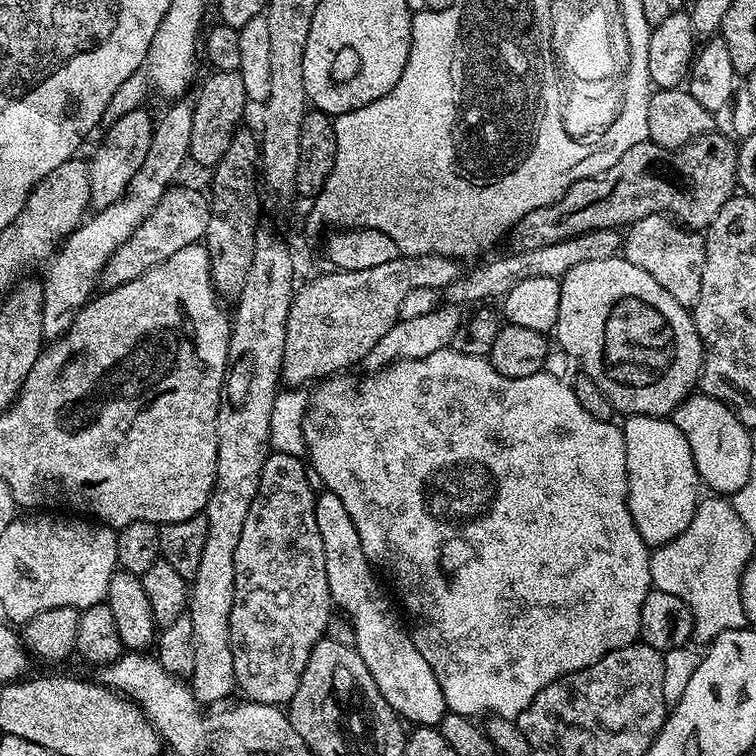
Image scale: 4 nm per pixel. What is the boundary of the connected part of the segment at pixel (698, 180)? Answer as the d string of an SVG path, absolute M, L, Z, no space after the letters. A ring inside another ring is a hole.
M713 130L707 136L697 136L692 143L675 150L659 148L651 142L630 146L630 150L620 152L617 160L611 161L600 176L570 185L554 203L530 210L530 214L523 216L514 229L515 247L534 250L590 230L620 230L647 216L665 214L689 230L707 229L718 210L722 210L737 191L738 144L731 135L719 136L718 132Z

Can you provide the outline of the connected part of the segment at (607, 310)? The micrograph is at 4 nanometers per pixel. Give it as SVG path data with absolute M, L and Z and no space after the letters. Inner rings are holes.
M617 254L610 258L602 258L602 262L582 262L582 266L574 266L560 280L560 297L558 298L558 322L554 329L554 337L560 343L560 348L564 352L569 352L578 363L581 364L583 375L589 376L595 384L602 390L602 394L612 403L613 409L617 413L624 412L625 417L630 416L663 416L671 417L676 407L688 399L694 389L701 383L704 370L704 344L700 341L700 335L696 329L696 323L692 321L692 313L687 308L683 308L646 270L641 270L639 266L634 266L634 262L625 260L623 255Z

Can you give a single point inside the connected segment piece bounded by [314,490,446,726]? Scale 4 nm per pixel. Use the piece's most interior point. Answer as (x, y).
(407, 683)

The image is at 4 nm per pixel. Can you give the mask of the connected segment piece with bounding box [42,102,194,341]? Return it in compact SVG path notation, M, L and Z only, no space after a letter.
M172 102L168 109L164 112L164 117L159 117L158 123L155 125L152 134L152 145L148 147L148 156L142 162L142 166L134 174L134 178L128 184L128 191L124 193L123 198L118 202L107 205L96 217L85 219L80 227L74 229L68 235L68 239L63 241L62 247L51 257L50 263L47 265L48 273L42 276L44 285L44 301L42 302L42 330L45 337L49 341L60 339L68 331L68 327L72 324L72 319L76 317L77 312L88 303L90 293L88 287L97 283L100 271L104 269L104 264L110 258L110 254L114 254L114 250L118 246L122 246L122 242L126 242L126 238L130 238L130 234L143 222L146 217L169 192L169 189L177 183L176 171L180 168L183 160L189 159L188 147L190 146L190 126L194 122L194 114L192 113L192 104L180 104L184 102Z

